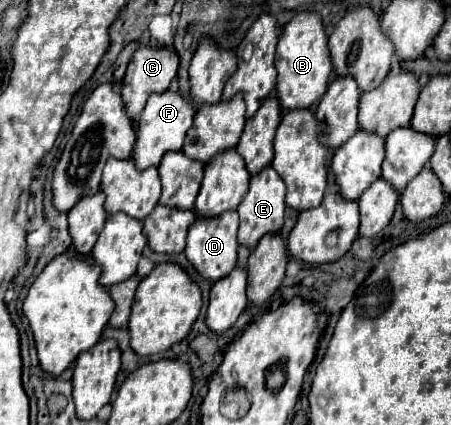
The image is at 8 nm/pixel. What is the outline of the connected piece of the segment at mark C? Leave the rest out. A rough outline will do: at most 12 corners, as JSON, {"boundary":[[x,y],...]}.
{"boundary":[[174,47],[136,49],[122,87],[136,121],[152,93],[176,77]]}

